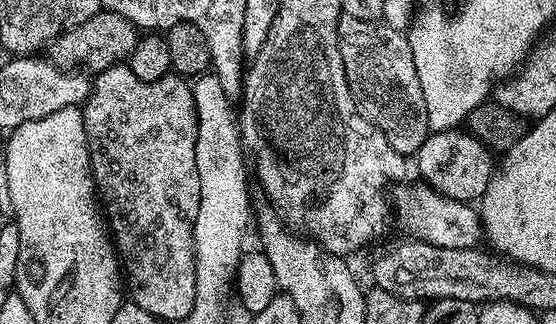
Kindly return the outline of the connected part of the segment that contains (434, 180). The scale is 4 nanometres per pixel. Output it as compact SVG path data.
M462 127L431 132L419 147L418 173L423 182L440 195L463 203L477 202L486 193L486 188L496 168L496 157L492 150Z

